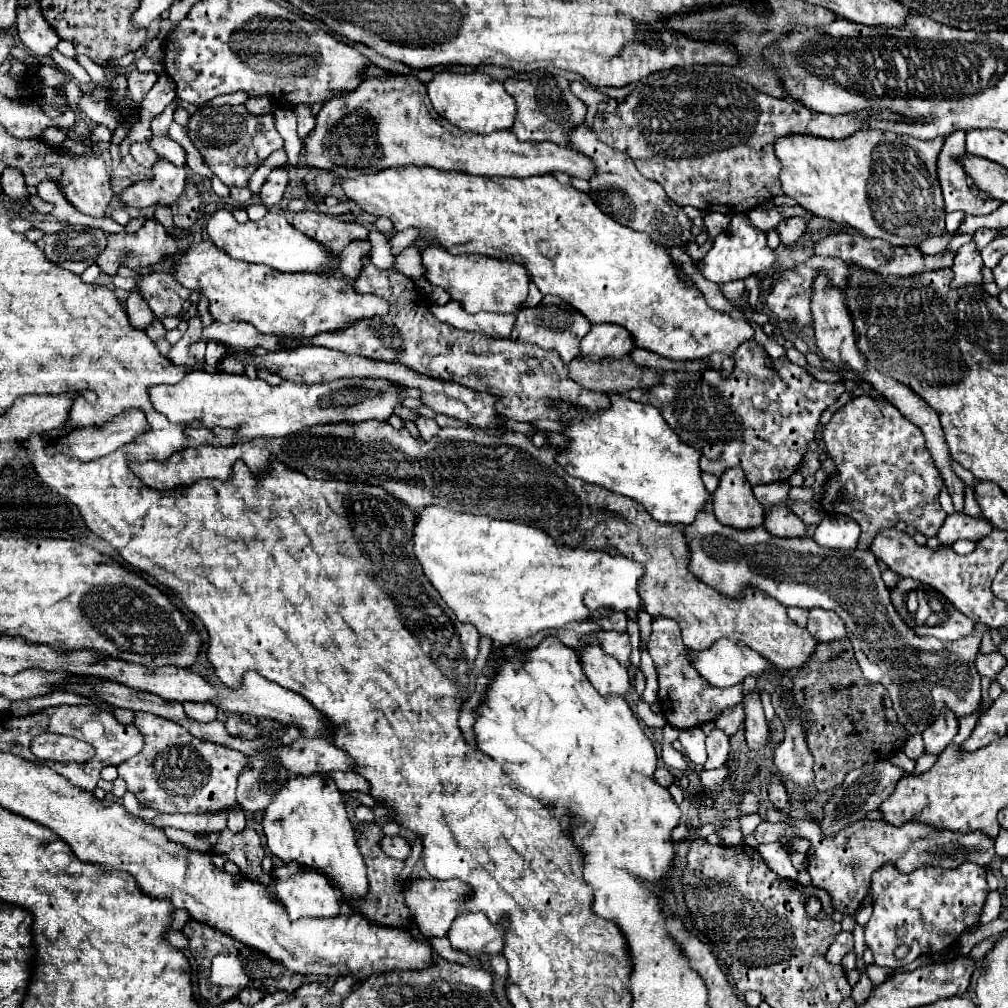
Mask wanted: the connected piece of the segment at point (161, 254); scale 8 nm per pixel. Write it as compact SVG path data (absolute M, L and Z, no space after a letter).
M146 219L144 227L140 231L136 231L136 233L114 233L114 235L108 235L106 251L100 255L100 259L96 263L102 269L102 273L106 273L106 275L112 277L112 275L118 273L120 265L126 265L130 269L150 267L150 265L156 265L156 263L160 263L166 257L172 257L176 253L178 253L176 239L170 237L166 233L166 229L156 219Z

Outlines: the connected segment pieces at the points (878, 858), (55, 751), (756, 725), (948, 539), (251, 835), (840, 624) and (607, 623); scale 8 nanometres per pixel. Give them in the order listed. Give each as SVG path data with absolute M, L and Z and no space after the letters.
M794 819L790 825L764 821L756 829L758 843L774 843L776 835L786 837L806 837L812 841L808 851L808 873L812 877L812 885L828 891L832 899L832 907L842 915L854 916L866 897L870 875L874 869L884 863L896 863L902 873L910 873L920 865L940 865L940 867L958 867L964 861L972 861L978 865L988 865L994 859L994 841L982 833L966 833L958 835L952 831L936 831L922 823L906 823L904 827L894 827L882 821L862 819L858 823L848 825L834 837L814 837L814 823Z
M42 733L34 737L34 741L30 743L30 751L32 755L36 755L36 759L76 761L76 763L86 763L95 754L90 744L78 741L74 737L53 733Z
M750 691L744 699L744 735L746 735L746 745L754 751L762 749L768 743L768 723L760 705L760 695L758 691Z
M964 513L950 515L938 531L938 539L942 545L952 545L958 539L980 541L984 535L992 533L992 525L984 517L968 517Z
M224 829L220 833L208 833L206 839L210 841L216 853L226 853L228 859L240 867L240 873L246 879L252 879L264 885L272 881L272 875L262 871L264 845L260 835L254 829L244 829L240 833L232 833L230 829Z
M810 609L806 629L820 643L828 643L828 641L846 637L844 621L834 611L826 611L826 609Z
M612 611L612 615L606 615L604 617L604 623L600 619L600 625L604 629L616 629L616 631L626 631L626 623L628 623L628 617L624 611Z

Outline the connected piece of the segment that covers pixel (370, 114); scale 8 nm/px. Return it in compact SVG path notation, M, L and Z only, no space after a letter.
M388 75L388 77L368 77L352 95L344 95L340 99L330 99L324 103L316 117L314 135L304 137L306 161L310 167L332 171L340 177L358 177L366 173L376 173L388 167L406 167L406 165L428 165L440 171L460 171L468 175L500 175L500 177L530 177L542 173L568 173L580 179L586 179L594 171L594 163L590 159L568 147L560 147L556 143L532 143L518 141L512 131L496 131L492 135L468 135L468 131L460 131L452 127L452 123L440 119L432 109L432 103L426 95L426 85L414 75Z

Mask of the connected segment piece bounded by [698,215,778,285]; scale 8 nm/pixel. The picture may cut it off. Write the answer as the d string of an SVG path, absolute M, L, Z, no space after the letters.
M734 215L728 229L722 231L718 237L714 237L710 251L700 259L698 267L708 281L714 281L720 285L726 281L746 279L752 273L762 273L774 267L776 261L778 261L776 253L766 245L766 233L762 233L760 229L754 229L744 215Z

